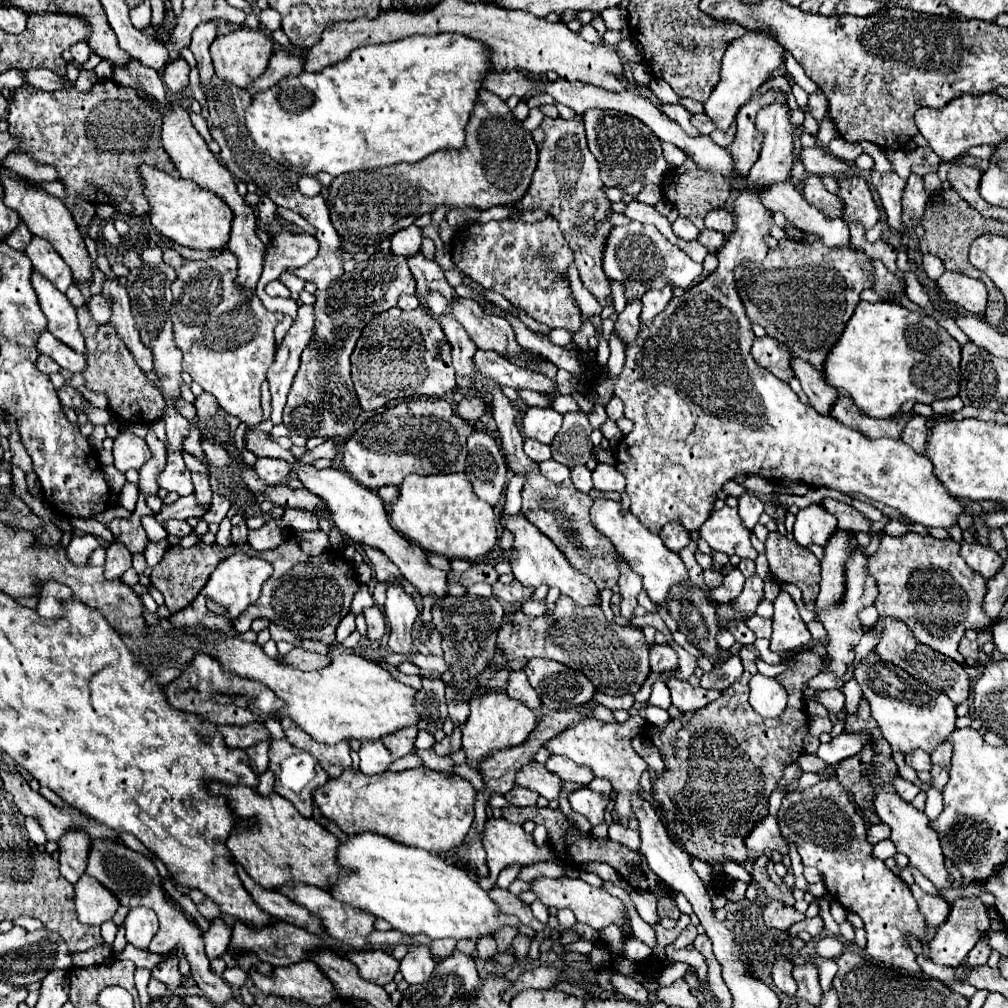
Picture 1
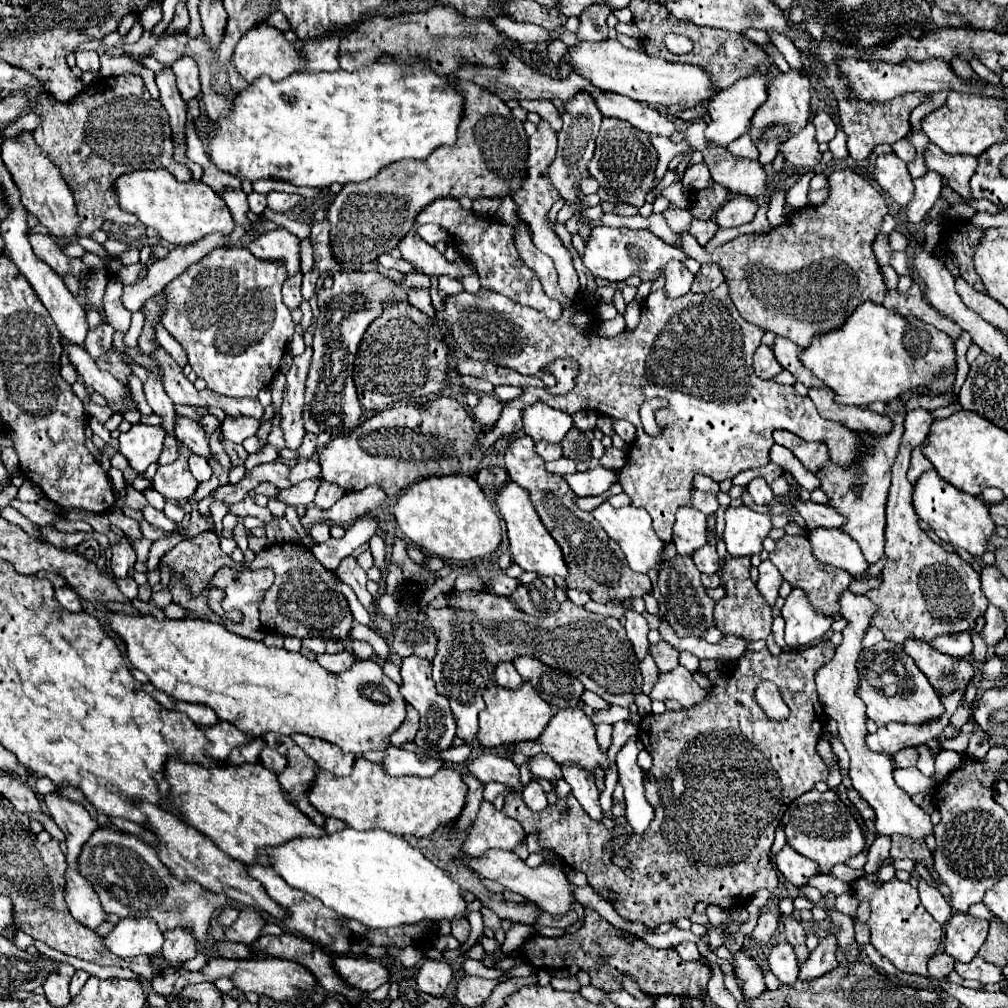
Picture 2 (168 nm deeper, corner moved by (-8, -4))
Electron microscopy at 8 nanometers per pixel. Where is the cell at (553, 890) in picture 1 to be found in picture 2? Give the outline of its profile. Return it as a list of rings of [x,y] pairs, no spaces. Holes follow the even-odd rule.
[[[488,850],[484,856],[480,858],[470,858],[468,866],[474,868],[482,878],[488,880],[496,880],[500,882],[506,890],[510,892],[518,892],[524,898],[528,898],[530,902],[534,902],[538,908],[546,910],[548,914],[552,914],[554,918],[562,918],[568,912],[574,910],[576,898],[574,898],[574,884],[566,878],[566,874],[562,872],[562,866],[556,862],[544,862],[538,868],[530,868],[526,866],[514,852],[504,852],[504,850]]]

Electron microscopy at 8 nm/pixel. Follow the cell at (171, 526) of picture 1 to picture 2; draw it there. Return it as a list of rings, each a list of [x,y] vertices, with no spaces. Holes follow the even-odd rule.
[[[148,506],[148,508],[144,508],[142,510],[142,514],[144,514],[144,518],[152,524],[152,526],[156,526],[156,528],[160,528],[160,530],[164,530],[164,532],[176,532],[178,530],[178,524],[174,522],[174,520],[170,520],[164,512],[158,512],[158,510],[154,510],[152,506]]]

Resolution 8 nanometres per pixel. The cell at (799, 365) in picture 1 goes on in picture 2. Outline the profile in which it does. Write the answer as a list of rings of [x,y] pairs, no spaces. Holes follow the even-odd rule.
[[[776,336],[772,350],[774,350],[774,354],[776,354],[776,360],[778,360],[788,372],[792,372],[798,382],[802,382],[802,384],[808,386],[808,388],[824,388],[824,384],[820,384],[820,380],[816,380],[816,378],[812,376],[812,372],[808,372],[808,370],[804,368],[802,360],[800,360],[800,352],[802,352],[800,346],[796,346],[796,344],[790,342],[790,340],[784,340],[782,336]]]

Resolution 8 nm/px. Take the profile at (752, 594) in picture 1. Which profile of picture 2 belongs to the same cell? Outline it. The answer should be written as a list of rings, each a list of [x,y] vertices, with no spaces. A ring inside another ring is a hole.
[[[770,560],[760,562],[758,572],[760,572],[760,578],[758,578],[756,586],[758,586],[762,598],[764,598],[770,606],[774,606],[774,604],[776,604],[776,598],[778,598],[778,588],[780,588],[780,584],[782,584],[782,576],[780,576],[780,572],[776,570],[776,566],[774,566]]]

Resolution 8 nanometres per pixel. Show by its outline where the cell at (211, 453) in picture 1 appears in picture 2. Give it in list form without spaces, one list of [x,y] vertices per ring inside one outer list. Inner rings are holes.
[[[176,418],[176,440],[184,442],[194,454],[204,456],[206,460],[212,460],[208,436],[198,422],[190,418]]]

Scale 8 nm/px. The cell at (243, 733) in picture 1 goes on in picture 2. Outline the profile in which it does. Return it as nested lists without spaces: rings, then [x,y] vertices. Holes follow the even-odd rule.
[[[218,722],[216,726],[206,728],[204,734],[210,740],[210,744],[206,746],[206,754],[216,760],[228,760],[228,754],[234,748],[246,746],[254,740],[254,736],[244,736],[244,732],[240,732],[238,728],[232,728],[232,724],[228,722]]]

